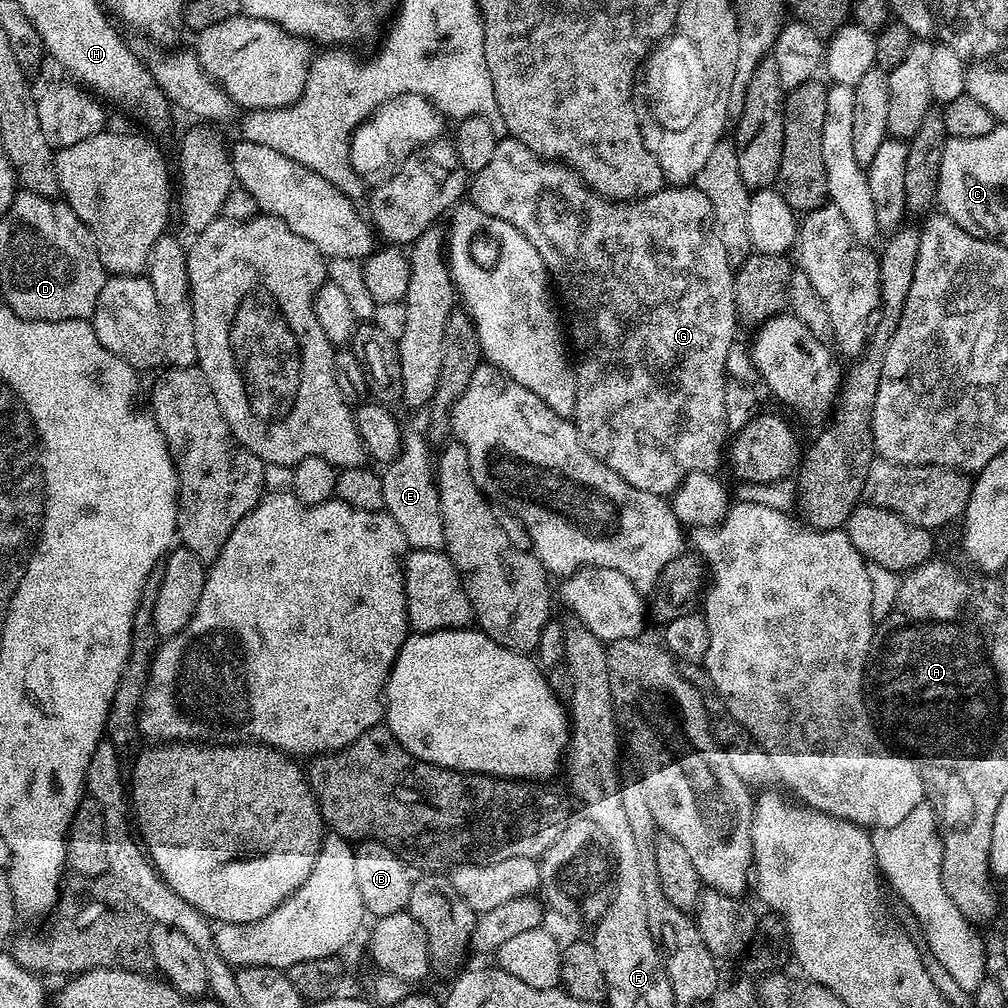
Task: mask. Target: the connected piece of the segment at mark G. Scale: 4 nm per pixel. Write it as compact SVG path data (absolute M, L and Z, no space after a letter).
M505 136L497 139L495 148L492 149L490 158L484 161L482 170L478 170L470 180L470 202L478 210L482 210L482 214L490 214L494 218L502 218L506 222L510 222L510 226L514 226L514 230L518 230L526 238L526 242L530 242L530 246L534 246L534 250L538 250L538 254L542 254L542 262L546 266L551 283L554 285L555 291L558 293L559 303L562 305L563 311L566 313L566 332L570 337L571 347L574 349L574 367L576 370L576 414L574 423L578 434L580 435L580 443L594 458L598 458L598 462L602 462L606 466L610 466L610 470L614 470L614 474L618 474L626 482L630 482L630 486L634 486L638 490L646 490L646 494L654 494L655 496L671 497L682 481L690 474L695 472L711 472L717 471L716 467L722 464L722 453L726 448L726 441L729 439L730 433L727 428L726 416L726 379L724 375L728 372L728 355L732 352L732 343L736 340L736 324L738 325L738 317L736 315L736 303L734 302L734 265L729 262L726 254L726 246L722 246L722 238L716 233L716 223L714 222L714 214L710 202L706 198L706 194L702 194L694 186L665 186L659 192L643 196L640 200L629 200L621 202L618 200L605 200L602 196L597 196L591 188L584 185L583 180L564 164L557 164L550 160L542 160L534 155L529 148L522 146L522 142L518 142L512 136Z

